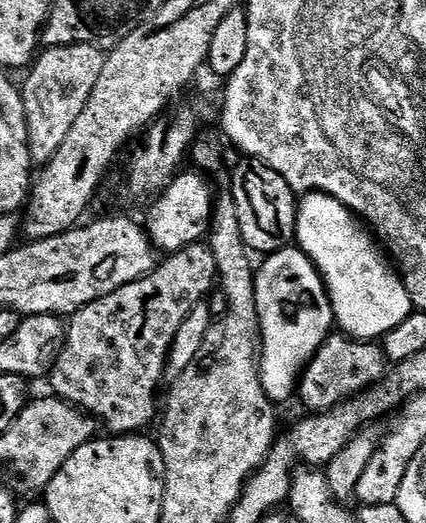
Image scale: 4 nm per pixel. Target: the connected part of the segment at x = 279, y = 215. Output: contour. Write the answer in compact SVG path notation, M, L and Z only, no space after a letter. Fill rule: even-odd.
M242 160L230 178L230 186L236 204L236 216L240 220L240 232L251 251L259 250L262 256L269 256L277 250L287 249L295 241L298 202L296 192L286 183L284 176L262 162Z

